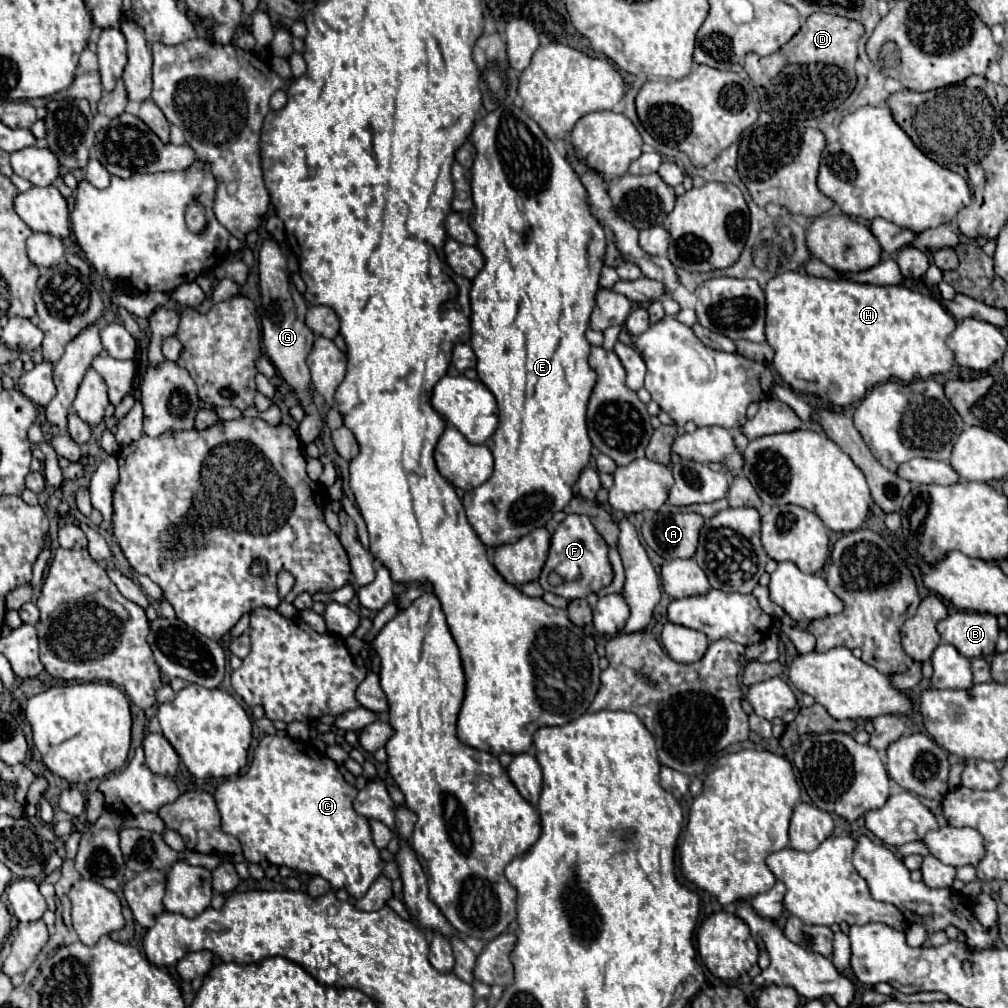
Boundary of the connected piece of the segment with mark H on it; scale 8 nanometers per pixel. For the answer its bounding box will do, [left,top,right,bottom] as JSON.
[766,272,956,408]

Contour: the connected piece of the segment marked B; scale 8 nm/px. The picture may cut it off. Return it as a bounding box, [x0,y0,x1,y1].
[938,612,998,660]

